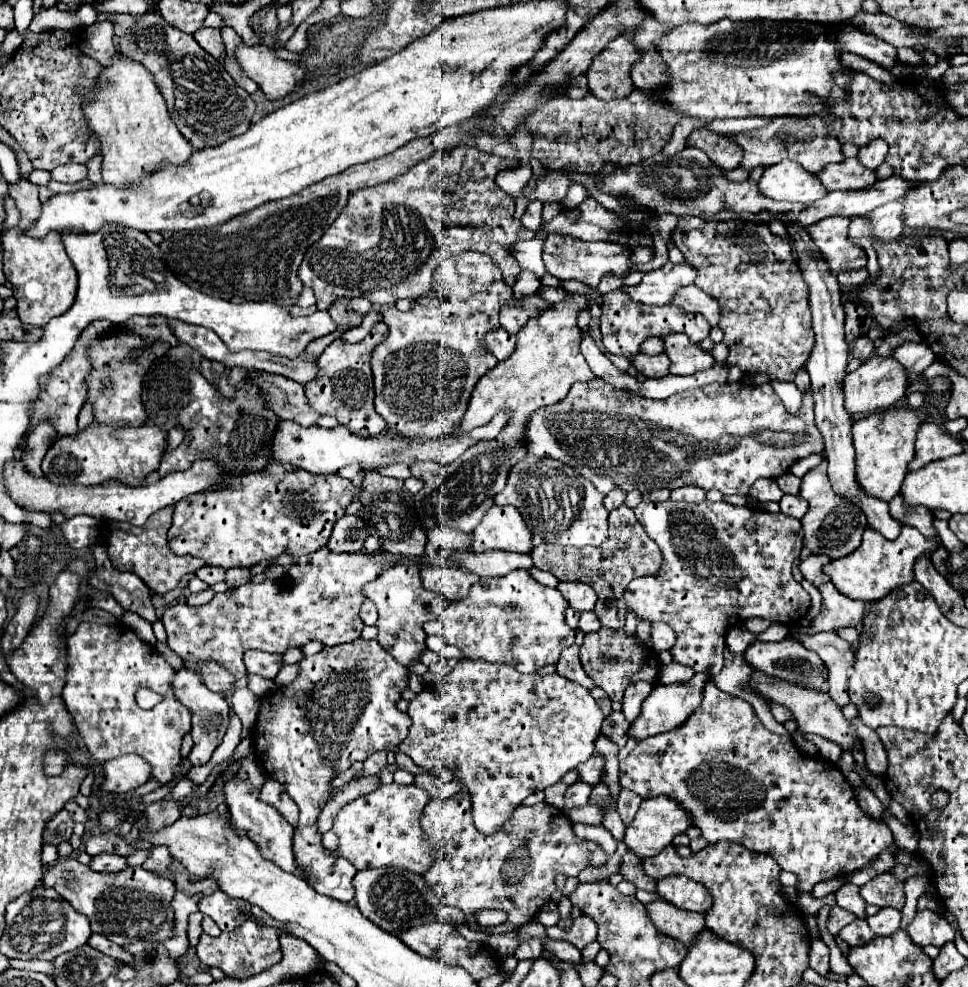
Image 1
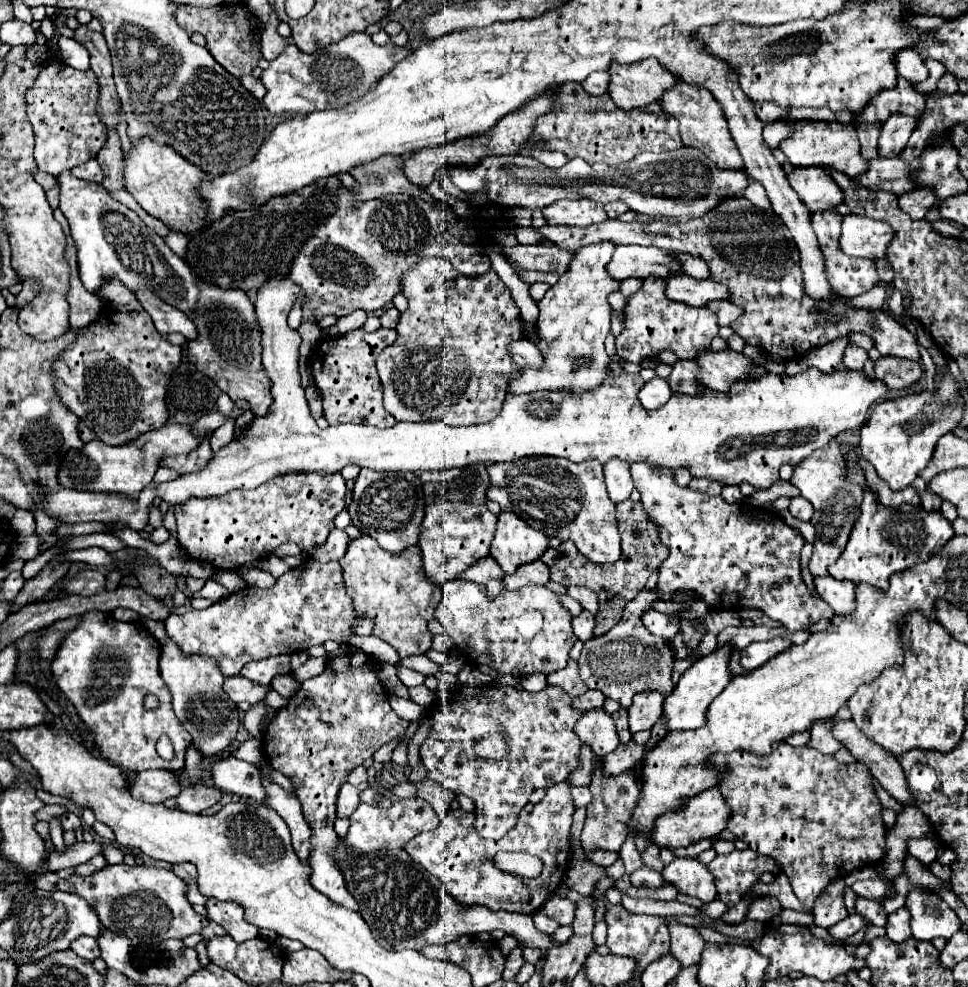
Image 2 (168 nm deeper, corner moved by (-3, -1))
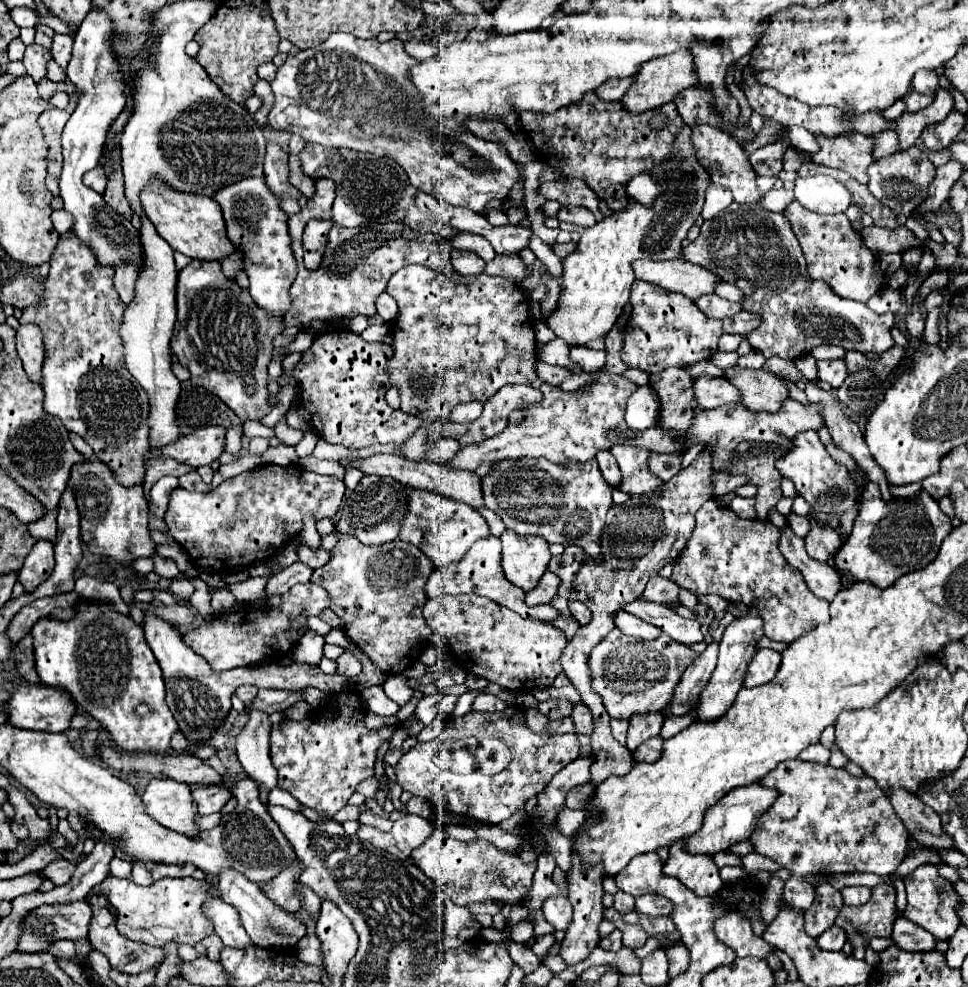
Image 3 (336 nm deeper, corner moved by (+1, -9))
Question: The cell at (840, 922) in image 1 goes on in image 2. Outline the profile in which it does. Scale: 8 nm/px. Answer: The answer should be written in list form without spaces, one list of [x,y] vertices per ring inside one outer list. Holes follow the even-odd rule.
[[[835,879],[825,887],[825,891],[819,895],[819,899],[813,905],[813,923],[819,927],[829,929],[837,921],[847,917],[847,909],[843,903],[843,893],[845,893],[845,881]]]

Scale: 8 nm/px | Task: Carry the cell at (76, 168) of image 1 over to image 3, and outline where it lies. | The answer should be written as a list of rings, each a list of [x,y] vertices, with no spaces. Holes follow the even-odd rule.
[[[101,165],[95,167],[93,171],[85,173],[85,175],[83,175],[83,183],[85,183],[87,187],[91,187],[93,191],[103,193],[103,191],[105,191],[105,183],[107,183],[107,179],[105,179],[105,171],[101,169]]]

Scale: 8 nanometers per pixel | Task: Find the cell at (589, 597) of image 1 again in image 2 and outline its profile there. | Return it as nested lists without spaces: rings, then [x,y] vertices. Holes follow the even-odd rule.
[[[569,587],[567,593],[569,593],[575,601],[579,601],[583,609],[591,611],[593,615],[597,613],[597,593],[593,593],[593,591],[585,589],[585,587]]]

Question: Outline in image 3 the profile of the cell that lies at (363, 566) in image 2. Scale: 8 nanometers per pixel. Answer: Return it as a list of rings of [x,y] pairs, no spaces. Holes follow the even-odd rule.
[[[339,535],[339,541],[331,551],[329,563],[323,565],[321,569],[315,569],[311,575],[311,581],[315,585],[321,585],[333,597],[331,609],[343,619],[345,633],[371,657],[371,661],[383,673],[389,675],[389,673],[403,673],[405,669],[415,665],[423,649],[429,645],[431,629],[425,623],[421,609],[427,603],[425,583],[429,581],[431,573],[433,573],[431,559],[427,559],[411,543],[395,539],[393,543],[385,543],[381,547],[367,547],[367,545],[361,545],[357,537]]]

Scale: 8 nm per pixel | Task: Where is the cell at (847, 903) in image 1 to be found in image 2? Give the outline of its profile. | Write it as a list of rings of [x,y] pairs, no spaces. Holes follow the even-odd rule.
[[[857,899],[857,913],[863,915],[865,919],[869,919],[873,925],[879,925],[879,927],[885,927],[887,925],[887,919],[885,919],[885,911],[883,911],[883,905],[877,903],[877,901],[871,901],[871,899]]]

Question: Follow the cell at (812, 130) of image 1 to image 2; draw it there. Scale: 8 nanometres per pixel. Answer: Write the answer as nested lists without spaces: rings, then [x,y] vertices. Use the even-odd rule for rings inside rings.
[[[803,119],[797,121],[793,127],[793,137],[781,141],[779,149],[787,155],[789,163],[795,167],[809,167],[809,165],[833,165],[839,171],[847,173],[849,177],[859,177],[867,171],[869,161],[861,157],[861,147],[857,141],[857,131],[851,125],[843,125],[837,121],[811,121]]]

